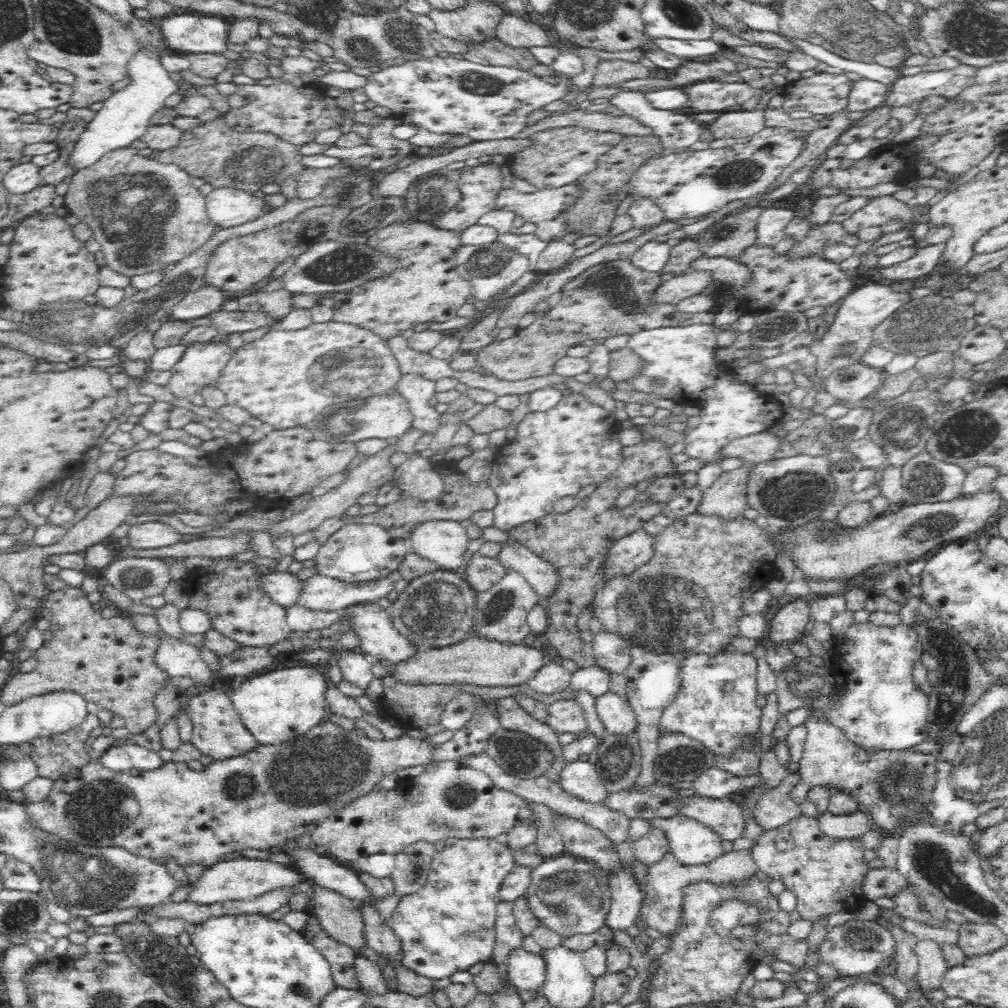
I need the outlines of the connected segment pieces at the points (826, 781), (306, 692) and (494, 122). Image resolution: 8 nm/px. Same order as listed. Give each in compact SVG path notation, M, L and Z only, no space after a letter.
M808 714L803 723L807 738L802 759L798 784L792 788L790 799L800 805L808 798L808 791L816 786L832 791L844 791L858 800L860 810L872 816L876 829L890 835L904 828L902 820L912 820L916 816L928 815L928 805L932 801L937 780L937 756L922 754L914 749L869 751L851 743L829 718Z
M299 665L251 676L238 689L233 689L229 697L257 745L265 747L306 734L326 719L329 712L325 697L327 688L323 674L310 666Z
M452 56L440 58L423 57L410 60L406 64L389 63L374 69L365 78L363 92L378 106L386 106L392 110L392 116L405 118L411 124L419 126L434 134L461 134L476 142L510 139L527 126L526 116L538 108L543 108L554 100L564 98L568 85L558 83L552 85L545 78L534 75L530 70L518 70L506 66L489 66L475 64L468 60L456 60Z

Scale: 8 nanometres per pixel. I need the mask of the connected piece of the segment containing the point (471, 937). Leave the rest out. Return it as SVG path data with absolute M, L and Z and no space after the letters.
M494 838L457 839L436 852L426 884L416 892L402 896L391 916L390 927L401 942L399 964L435 982L478 962L489 962L495 945L496 908L501 900L501 882L516 866L511 850Z

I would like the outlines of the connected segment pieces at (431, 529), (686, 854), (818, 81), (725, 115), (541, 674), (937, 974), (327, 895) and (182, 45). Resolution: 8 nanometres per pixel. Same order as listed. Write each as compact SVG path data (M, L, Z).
M450 520L424 521L423 524L416 525L411 530L411 534L407 539L407 545L409 551L435 562L440 569L461 572L465 565L462 556L468 552L469 542L466 534L467 530L464 524Z
M674 815L667 819L654 818L652 824L666 824L666 838L670 846L669 852L674 855L678 863L683 866L698 866L700 864L709 864L723 855L720 836L712 829L706 827L701 822L693 818Z
M827 66L822 73L786 83L780 92L784 98L781 109L788 114L795 110L808 110L822 116L838 111L845 113L853 81L844 73Z
M763 92L762 98L757 105L758 110L753 111L728 111L720 113L720 116L710 122L708 128L712 131L714 138L744 138L746 136L754 136L760 130L767 127L764 118L764 109L767 102L776 92Z
M548 661L525 683L538 694L550 696L550 694L556 694L556 692L566 691L568 684L570 684L570 678L570 671L564 669L560 664Z
M930 939L918 941L915 953L918 958L916 979L918 979L921 988L925 993L940 988L942 977L949 969L942 956L940 944Z
M312 884L312 887L314 913L316 913L317 919L320 920L322 928L329 933L332 940L353 948L354 952L356 952L357 955L360 955L360 950L362 948L366 948L367 946L363 935L363 916L358 904L355 901L338 894L337 892L324 889L316 884Z
M176 14L162 18L162 38L169 48L178 54L222 55L227 49L230 20Z

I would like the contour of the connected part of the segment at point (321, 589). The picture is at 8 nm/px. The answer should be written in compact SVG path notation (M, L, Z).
M394 570L394 572L388 574L386 578L369 580L368 582L342 582L336 580L336 578L318 574L304 581L302 588L299 590L298 600L295 601L295 604L310 609L311 611L341 611L352 605L377 601L379 598L386 597L393 589L396 589L399 593L403 591L408 583L409 581L404 580L402 576L400 576L398 570Z

